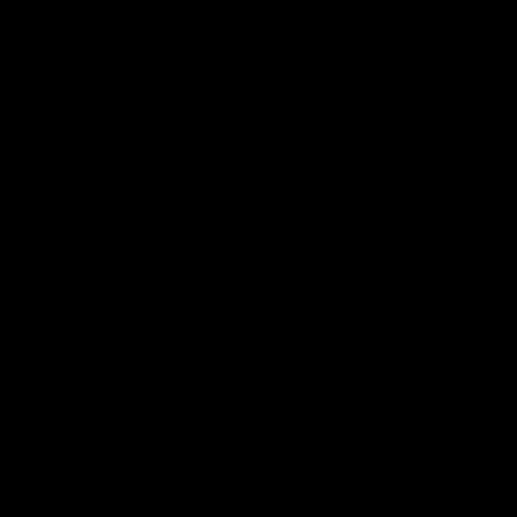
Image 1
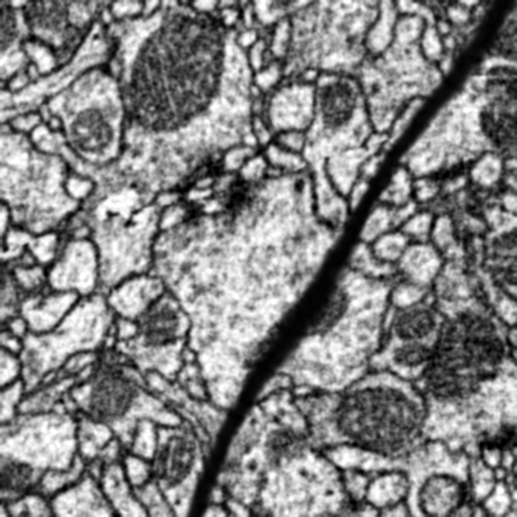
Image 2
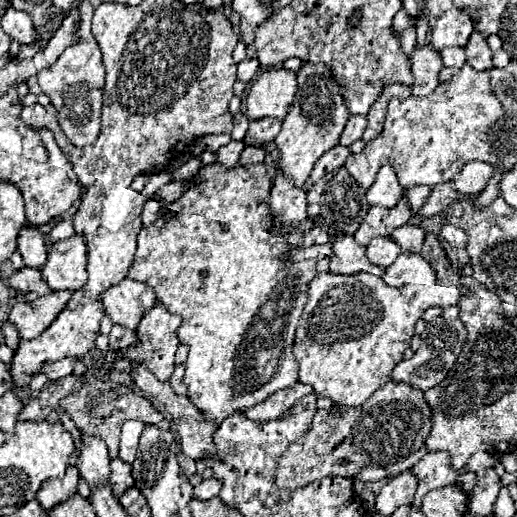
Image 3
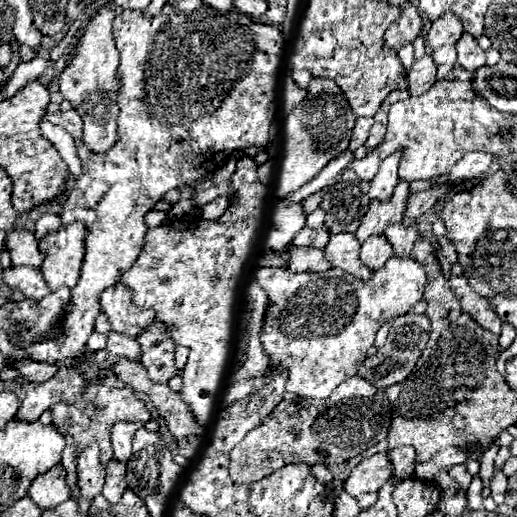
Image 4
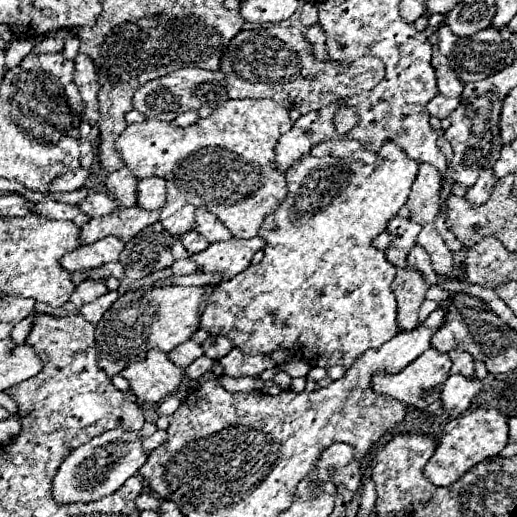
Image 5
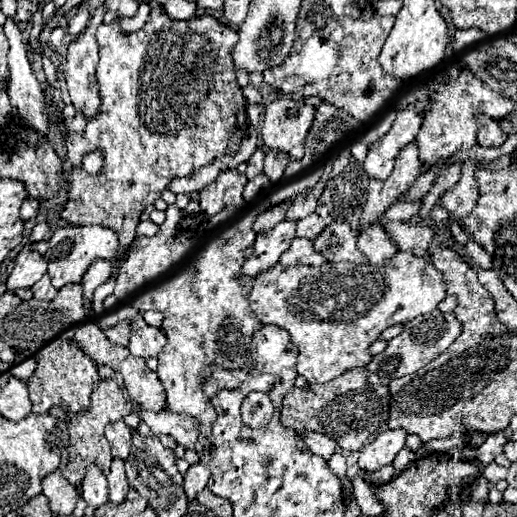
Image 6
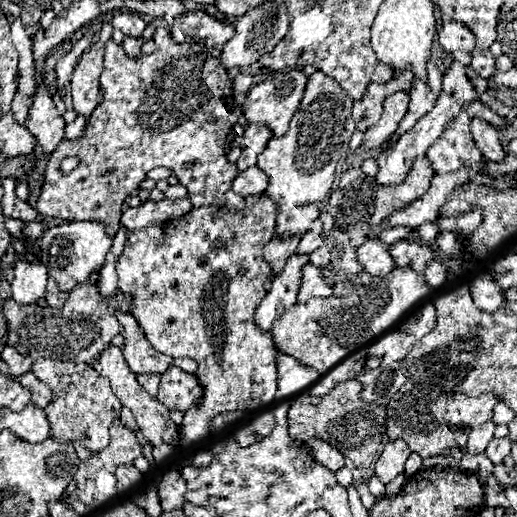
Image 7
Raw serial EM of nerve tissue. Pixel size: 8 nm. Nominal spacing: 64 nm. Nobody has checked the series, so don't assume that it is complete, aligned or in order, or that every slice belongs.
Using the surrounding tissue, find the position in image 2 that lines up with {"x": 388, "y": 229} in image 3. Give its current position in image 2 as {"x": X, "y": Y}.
{"x": 393, "y": 220}

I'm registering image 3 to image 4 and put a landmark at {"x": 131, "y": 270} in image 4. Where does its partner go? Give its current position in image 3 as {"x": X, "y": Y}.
{"x": 128, "y": 264}

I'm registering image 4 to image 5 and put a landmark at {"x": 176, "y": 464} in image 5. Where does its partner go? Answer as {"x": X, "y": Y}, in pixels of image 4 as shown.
{"x": 241, "y": 48}

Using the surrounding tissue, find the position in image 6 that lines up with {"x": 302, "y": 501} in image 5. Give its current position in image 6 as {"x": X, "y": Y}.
{"x": 95, "y": 90}

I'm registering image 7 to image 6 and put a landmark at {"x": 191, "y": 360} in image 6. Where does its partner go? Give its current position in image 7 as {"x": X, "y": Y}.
{"x": 220, "y": 412}

